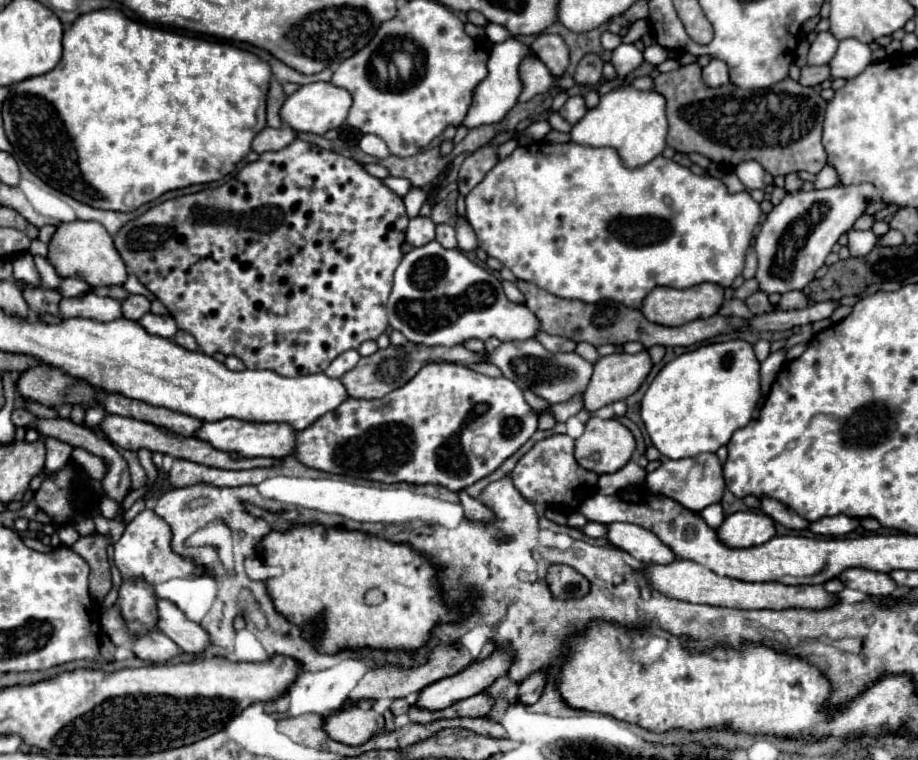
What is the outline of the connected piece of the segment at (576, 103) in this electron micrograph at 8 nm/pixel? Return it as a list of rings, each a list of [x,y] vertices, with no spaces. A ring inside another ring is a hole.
[[[570,96],[570,98],[566,100],[566,104],[560,108],[558,114],[560,114],[564,120],[568,120],[570,124],[576,124],[586,112],[588,112],[588,110],[586,110],[586,106],[584,106],[584,98],[582,98],[582,96]]]

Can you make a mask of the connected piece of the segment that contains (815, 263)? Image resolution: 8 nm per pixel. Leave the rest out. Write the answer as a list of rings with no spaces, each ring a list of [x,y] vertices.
[[[870,184],[834,186],[828,190],[810,190],[786,194],[766,216],[766,222],[754,242],[758,256],[756,280],[764,294],[784,294],[790,290],[804,290],[814,280],[818,268],[824,266],[826,256],[842,234],[864,214]]]

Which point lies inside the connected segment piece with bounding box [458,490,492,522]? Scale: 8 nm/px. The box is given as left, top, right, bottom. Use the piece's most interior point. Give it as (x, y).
(475, 510)

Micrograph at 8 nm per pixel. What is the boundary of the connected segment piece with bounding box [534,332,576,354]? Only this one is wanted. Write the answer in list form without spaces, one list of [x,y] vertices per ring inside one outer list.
[[[538,332],[534,336],[546,350],[550,350],[552,354],[556,352],[574,352],[576,348],[576,342],[568,340],[568,338],[562,338],[562,336],[552,336],[552,334],[546,334],[546,332]]]

